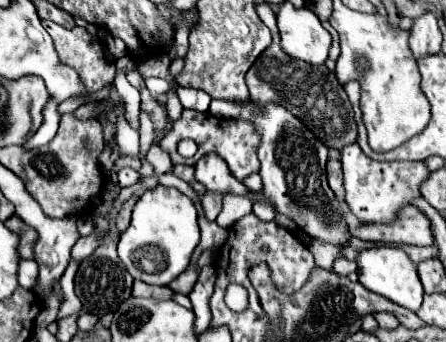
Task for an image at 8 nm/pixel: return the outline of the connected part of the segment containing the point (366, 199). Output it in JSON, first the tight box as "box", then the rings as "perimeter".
{"box":[340,143,430,223],"perimeter":[[[358,143],[346,145],[340,151],[340,161],[344,169],[346,203],[362,223],[394,221],[398,209],[402,205],[408,205],[410,199],[420,193],[418,185],[430,175],[426,165],[420,161],[374,161],[362,153]]]}

